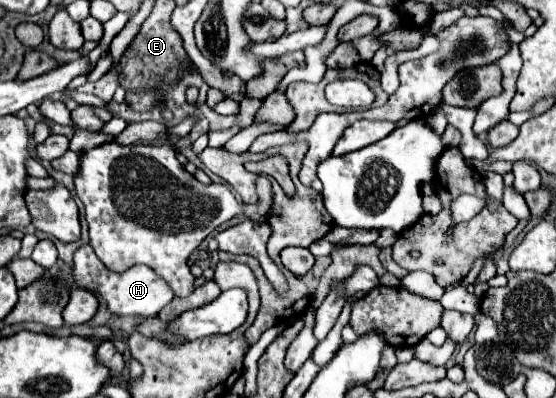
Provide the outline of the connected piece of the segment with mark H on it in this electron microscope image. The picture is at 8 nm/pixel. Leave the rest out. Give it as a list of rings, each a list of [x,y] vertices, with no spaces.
[[[89,244],[81,246],[75,252],[75,268],[73,268],[73,282],[85,286],[91,292],[97,292],[105,298],[109,310],[113,314],[139,314],[139,316],[155,316],[163,306],[167,306],[173,300],[173,290],[171,286],[157,276],[153,270],[149,270],[149,266],[145,264],[137,264],[129,270],[125,270],[123,274],[115,274],[113,270],[109,270],[93,252],[93,248]]]

